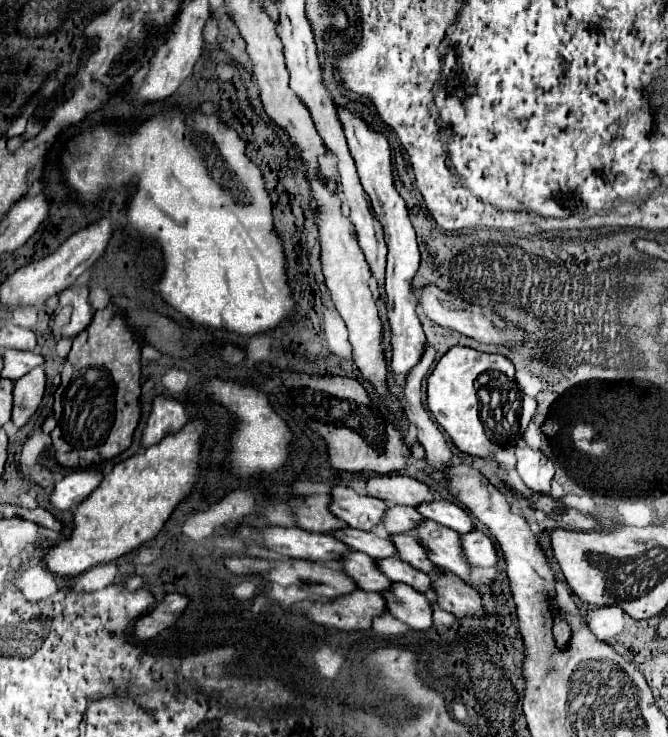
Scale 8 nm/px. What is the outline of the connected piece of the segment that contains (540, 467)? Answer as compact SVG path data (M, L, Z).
M520 446L520 448L516 448L516 458L518 458L516 470L518 470L520 478L524 480L524 484L536 492L550 492L550 480L554 476L554 464L544 456L544 452L532 450L530 446Z

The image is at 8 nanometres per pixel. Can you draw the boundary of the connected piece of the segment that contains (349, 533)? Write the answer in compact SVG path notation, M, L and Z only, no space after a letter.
M340 528L330 532L336 540L344 542L346 546L350 546L356 552L364 552L370 558L386 558L386 556L396 556L396 550L392 546L390 538L378 538L372 532L364 532L364 530L356 530L356 528Z

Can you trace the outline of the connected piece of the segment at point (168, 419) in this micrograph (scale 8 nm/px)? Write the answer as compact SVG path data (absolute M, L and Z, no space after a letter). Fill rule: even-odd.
M158 394L154 398L152 414L148 418L148 424L146 424L146 430L144 430L144 436L142 436L142 444L144 446L158 444L166 434L180 430L184 424L186 424L184 404L178 398Z

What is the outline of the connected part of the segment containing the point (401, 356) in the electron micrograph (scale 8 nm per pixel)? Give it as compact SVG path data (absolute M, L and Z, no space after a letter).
M336 108L340 122L344 122L348 146L352 152L352 158L358 168L360 182L372 202L372 210L376 218L380 220L384 228L384 240L388 244L388 258L386 258L386 316L390 324L390 346L392 346L392 360L390 360L390 374L398 384L406 382L406 376L410 370L422 360L422 354L426 350L426 336L422 330L422 324L416 314L416 302L412 302L412 278L420 264L420 252L416 244L416 234L412 228L412 222L408 218L408 208L402 200L402 196L394 188L392 178L392 166L390 166L390 148L382 134L376 134L364 120L360 120L356 114L352 114L346 108Z

